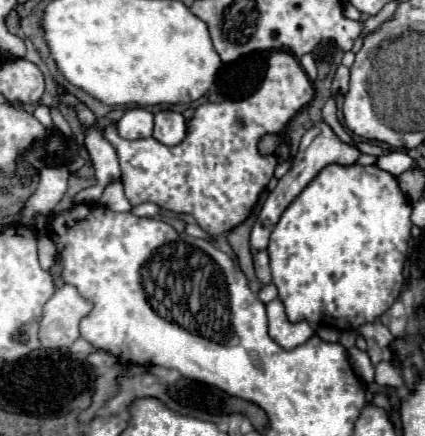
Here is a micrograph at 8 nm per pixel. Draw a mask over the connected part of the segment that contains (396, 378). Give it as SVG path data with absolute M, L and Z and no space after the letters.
M389 362L379 364L377 368L377 384L379 386L391 386L391 388L401 388L403 386L403 374L399 368L391 366Z

